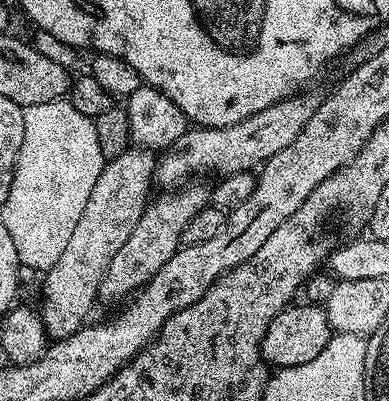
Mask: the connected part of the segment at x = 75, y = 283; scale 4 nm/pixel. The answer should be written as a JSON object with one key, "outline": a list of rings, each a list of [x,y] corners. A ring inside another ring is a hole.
{"outline":[[[133,146],[127,149],[120,156],[105,162],[102,173],[98,173],[98,181],[94,181],[94,189],[90,191],[90,201],[86,201],[86,209],[82,217],[78,217],[78,225],[74,225],[74,233],[70,233],[70,241],[66,241],[66,249],[62,249],[62,257],[54,261],[54,265],[43,276],[44,296],[40,299],[38,314],[44,322],[44,331],[48,334],[49,340],[65,339],[85,326],[88,314],[92,306],[97,306],[100,298],[100,286],[102,277],[118,249],[134,233],[134,225],[138,225],[138,217],[142,217],[145,207],[150,202],[148,190],[153,190],[154,176],[158,159],[151,150],[143,147]]]}

